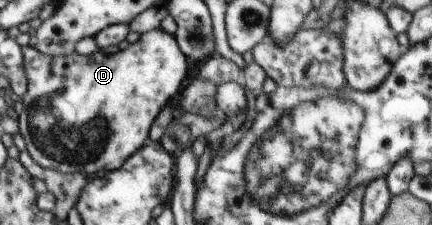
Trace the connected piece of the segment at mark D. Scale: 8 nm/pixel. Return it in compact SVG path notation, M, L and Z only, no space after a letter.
M160 28L140 34L138 42L130 44L128 48L120 50L116 52L116 54L105 54L99 49L91 56L80 56L80 54L76 54L76 52L68 56L46 56L30 46L22 47L22 52L28 90L26 90L24 97L21 98L24 102L24 115L21 115L18 119L19 134L22 135L22 138L26 142L29 157L37 164L40 164L42 168L52 168L52 170L60 170L61 172L84 172L86 175L95 175L96 172L100 172L100 170L115 171L118 168L123 168L123 165L131 159L136 153L136 150L140 151L140 148L144 147L144 142L146 142L146 138L148 138L148 132L151 132L155 121L162 114L162 110L168 106L168 102L182 90L184 80L186 80L186 76L188 76L188 60L186 60L186 56L178 47L176 38Z

